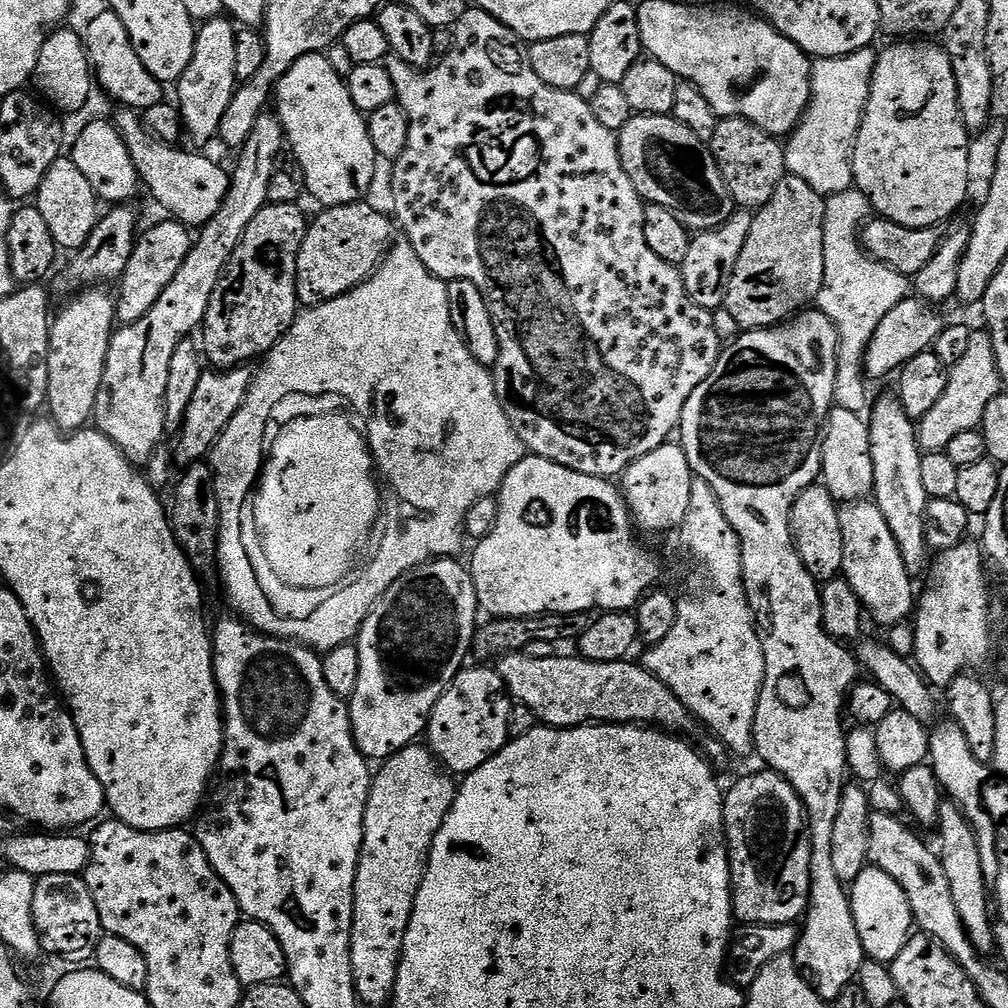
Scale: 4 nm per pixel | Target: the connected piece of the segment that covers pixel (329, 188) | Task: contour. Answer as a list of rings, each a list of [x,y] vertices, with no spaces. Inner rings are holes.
[[[327,55],[298,58],[280,79],[274,93],[274,112],[286,133],[291,155],[302,166],[304,187],[324,208],[359,204],[372,188],[378,157],[370,142],[365,113],[354,106],[345,77],[330,66]]]

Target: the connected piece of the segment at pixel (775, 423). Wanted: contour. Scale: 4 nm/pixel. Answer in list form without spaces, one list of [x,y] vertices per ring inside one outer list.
[[[805,310],[793,316],[791,320],[777,324],[775,328],[744,330],[739,335],[740,337],[729,348],[727,345],[721,351],[718,362],[714,366],[712,373],[706,378],[706,382],[702,382],[702,386],[698,386],[698,390],[694,390],[694,394],[690,394],[690,402],[686,402],[686,406],[682,410],[682,418],[678,429],[678,442],[684,447],[684,453],[692,467],[693,477],[706,481],[710,486],[710,490],[714,490],[714,494],[720,500],[722,514],[726,514],[726,522],[730,522],[730,526],[734,526],[734,530],[738,534],[738,542],[742,550],[744,589],[748,595],[748,605],[752,607],[752,618],[756,621],[756,633],[760,635],[762,650],[764,651],[764,685],[760,691],[758,706],[754,714],[754,742],[756,743],[754,752],[757,757],[760,755],[768,763],[765,765],[771,771],[778,773],[779,776],[784,776],[786,782],[790,782],[790,786],[794,786],[798,798],[802,798],[804,814],[808,818],[810,894],[808,895],[808,910],[802,917],[804,929],[801,927],[798,932],[794,959],[806,983],[823,1000],[831,1002],[836,1000],[838,994],[842,994],[842,990],[849,988],[859,977],[860,967],[864,965],[866,959],[862,950],[862,938],[858,938],[858,926],[854,926],[854,914],[852,913],[849,889],[840,881],[838,873],[834,871],[834,821],[838,819],[838,806],[842,806],[842,794],[846,787],[846,781],[850,776],[847,764],[844,712],[846,716],[846,705],[849,703],[850,693],[858,683],[856,675],[861,675],[862,669],[857,657],[853,653],[851,656],[840,645],[843,643],[828,632],[828,625],[822,614],[821,585],[810,574],[810,570],[806,570],[806,566],[798,554],[796,543],[792,537],[792,507],[798,498],[798,494],[802,494],[802,490],[806,490],[811,484],[817,483],[822,476],[820,467],[822,466],[824,428],[828,425],[828,415],[832,413],[836,403],[834,382],[838,374],[838,346],[840,345],[840,339],[838,338],[838,330],[834,326],[834,322],[830,322],[830,318],[826,318],[826,314],[822,314],[819,310]]]

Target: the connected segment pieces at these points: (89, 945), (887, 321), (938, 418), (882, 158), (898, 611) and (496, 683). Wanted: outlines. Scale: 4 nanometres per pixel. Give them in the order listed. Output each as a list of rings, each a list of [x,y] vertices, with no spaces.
[[[50,874],[37,879],[32,903],[34,926],[45,953],[65,960],[68,966],[84,966],[95,957],[98,942],[106,934],[98,918],[98,906],[86,886],[83,875]]]
[[[906,298],[882,318],[878,330],[874,330],[874,338],[870,338],[870,346],[864,355],[864,375],[875,382],[883,376],[899,373],[910,358],[918,358],[918,354],[929,351],[940,337],[940,331],[946,326],[945,321],[936,317],[937,309],[928,301],[919,298]]]
[[[973,330],[966,355],[948,370],[946,391],[942,399],[926,414],[926,418],[918,421],[918,435],[921,449],[924,452],[942,452],[950,446],[950,438],[962,434],[966,430],[977,430],[984,423],[986,406],[1001,395],[1000,371],[994,354],[992,335],[987,330]]]
[[[920,38],[889,44],[892,45],[876,57],[870,98],[858,130],[856,149],[852,151],[854,184],[867,194],[873,209],[883,219],[907,228],[935,228],[950,219],[968,196],[968,183],[972,180],[972,168],[968,165],[970,134],[964,129],[958,110],[954,70],[943,47]]]
[[[871,499],[857,500],[854,504],[843,505],[840,509],[842,522],[842,542],[846,546],[843,579],[852,587],[853,596],[857,596],[863,611],[868,612],[880,624],[900,624],[913,612],[918,604],[918,592],[912,589],[914,577],[906,570],[902,562],[902,550],[890,534],[882,510]]]
[[[471,666],[461,668],[460,673],[453,678],[450,686],[442,694],[442,698],[438,698],[438,702],[428,719],[427,747],[432,749],[436,759],[452,774],[457,774],[456,772],[467,774],[478,770],[478,766],[482,766],[482,762],[494,758],[494,754],[501,752],[510,739],[508,727],[510,726],[514,701],[508,695],[506,682],[500,677],[497,669],[492,666],[480,667],[484,668],[471,668]]]

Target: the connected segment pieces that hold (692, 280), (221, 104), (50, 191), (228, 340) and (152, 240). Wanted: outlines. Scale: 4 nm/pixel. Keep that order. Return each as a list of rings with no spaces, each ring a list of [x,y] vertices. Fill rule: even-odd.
[[[737,210],[722,226],[692,236],[690,250],[686,250],[686,258],[678,267],[682,282],[686,282],[686,294],[690,294],[698,306],[709,310],[724,308],[726,294],[730,294],[730,278],[734,278],[734,266],[738,266],[742,246],[746,246],[746,234],[750,234],[752,218],[751,211]]]
[[[224,14],[203,21],[196,29],[194,58],[190,58],[190,66],[186,66],[175,85],[174,91],[180,95],[178,107],[187,139],[192,139],[196,144],[208,144],[219,137],[222,118],[230,106],[230,98],[234,98],[236,93],[238,81],[234,66],[238,47],[237,31],[237,25]]]
[[[71,158],[56,160],[50,170],[47,170],[34,195],[34,206],[42,214],[46,226],[50,226],[50,234],[54,234],[54,242],[60,250],[79,250],[88,243],[90,234],[96,229],[96,204],[98,205],[96,191],[90,186],[90,182],[86,182],[86,174],[78,170]]]
[[[269,202],[246,226],[242,242],[238,242],[218,286],[214,286],[214,294],[210,294],[210,306],[204,315],[202,351],[213,369],[238,368],[255,356],[267,356],[296,321],[296,255],[310,223],[300,207],[299,203]]]
[[[164,218],[161,224],[154,225],[145,236],[143,233],[137,239],[130,254],[130,262],[126,262],[126,270],[118,281],[120,296],[116,300],[116,319],[121,325],[133,324],[138,322],[138,318],[150,314],[150,306],[162,298],[162,290],[170,286],[174,274],[178,274],[182,262],[186,262],[186,254],[190,254],[193,239],[193,229],[171,218]]]

